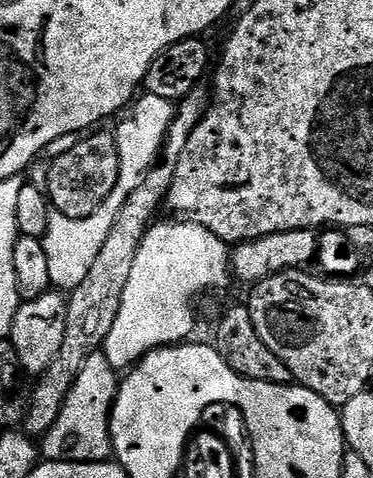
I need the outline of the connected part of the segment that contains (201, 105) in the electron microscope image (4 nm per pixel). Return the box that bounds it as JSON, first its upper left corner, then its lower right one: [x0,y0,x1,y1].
[24,87,212,438]

